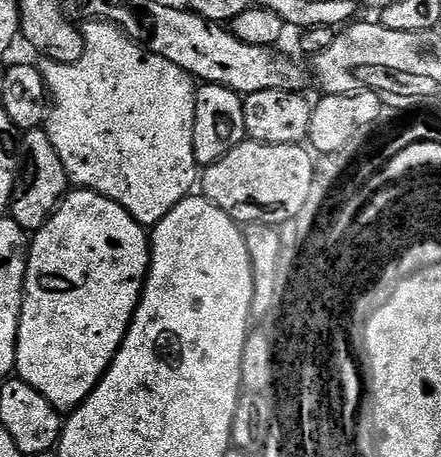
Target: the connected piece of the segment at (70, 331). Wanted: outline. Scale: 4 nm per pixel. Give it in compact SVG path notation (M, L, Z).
M73 188L66 193L56 212L43 224L43 228L32 235L27 246L27 261L25 263L25 298L21 301L21 319L19 320L19 332L17 333L17 364L16 373L35 392L42 394L58 412L72 412L88 398L91 391L101 383L101 378L109 371L113 357L117 355L117 349L123 344L125 333L129 325L133 323L133 313L141 302L141 292L145 289L145 279L149 277L149 256L151 253L151 238L143 227L129 215L123 207L115 204L102 194L96 194L94 190L82 190Z

